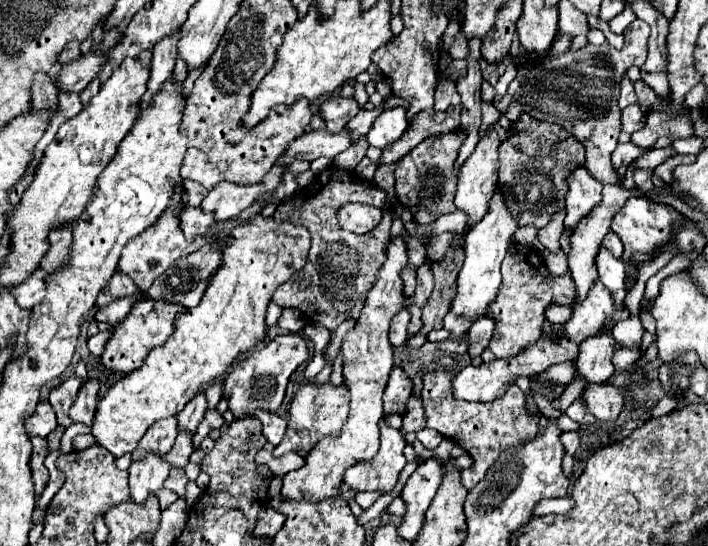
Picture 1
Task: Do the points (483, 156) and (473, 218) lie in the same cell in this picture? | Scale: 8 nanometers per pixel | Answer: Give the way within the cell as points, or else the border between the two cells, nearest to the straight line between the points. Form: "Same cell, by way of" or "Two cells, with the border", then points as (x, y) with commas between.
Same cell, by way of (477, 202)

